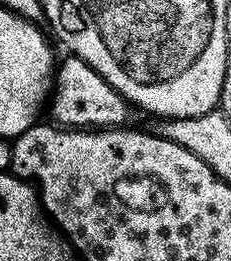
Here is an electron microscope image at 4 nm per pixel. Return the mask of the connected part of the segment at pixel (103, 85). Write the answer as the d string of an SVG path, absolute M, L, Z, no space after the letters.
M71 54L65 55L65 60L55 65L54 79L50 89L51 119L57 125L65 128L83 128L99 130L102 128L118 128L129 123L128 111L130 105L102 74L95 72L82 58Z

